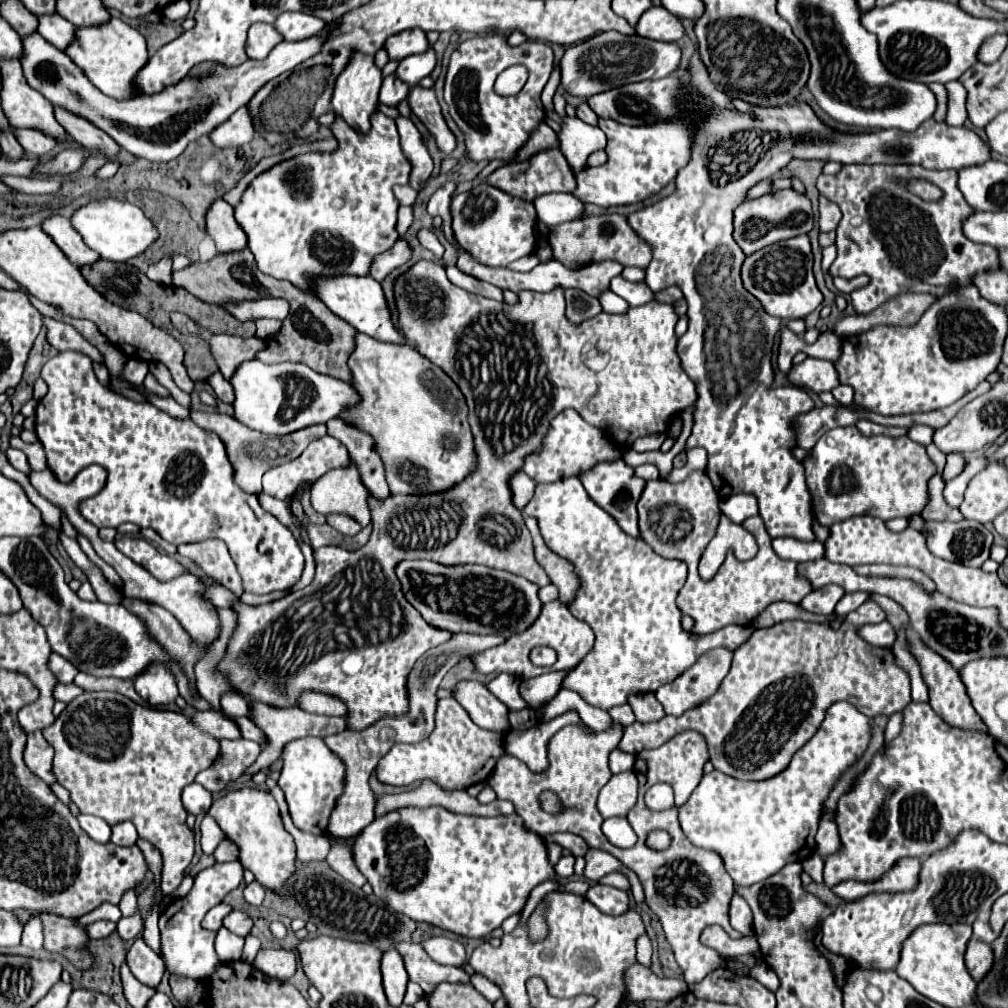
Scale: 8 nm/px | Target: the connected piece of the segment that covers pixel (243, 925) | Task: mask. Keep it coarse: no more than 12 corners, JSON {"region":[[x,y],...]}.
{"region":[[231,911],[223,927],[245,937],[253,921],[243,911]]}

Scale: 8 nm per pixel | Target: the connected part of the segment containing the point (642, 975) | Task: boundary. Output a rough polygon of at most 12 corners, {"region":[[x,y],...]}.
{"region":[[627,967],[627,999],[673,1001],[683,979],[659,979],[649,967]]}

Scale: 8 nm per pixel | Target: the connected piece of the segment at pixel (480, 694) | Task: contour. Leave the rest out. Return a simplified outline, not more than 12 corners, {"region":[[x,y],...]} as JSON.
{"region":[[459,681],[453,697],[475,725],[507,731],[507,705],[485,683]]}

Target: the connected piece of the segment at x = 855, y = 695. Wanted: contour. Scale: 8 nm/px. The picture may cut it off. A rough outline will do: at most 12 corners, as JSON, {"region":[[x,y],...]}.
{"region":[[863,625],[757,629],[715,695],[681,717],[625,727],[641,753],[705,735],[717,771],[765,781],[827,709],[893,715],[909,673]]}

